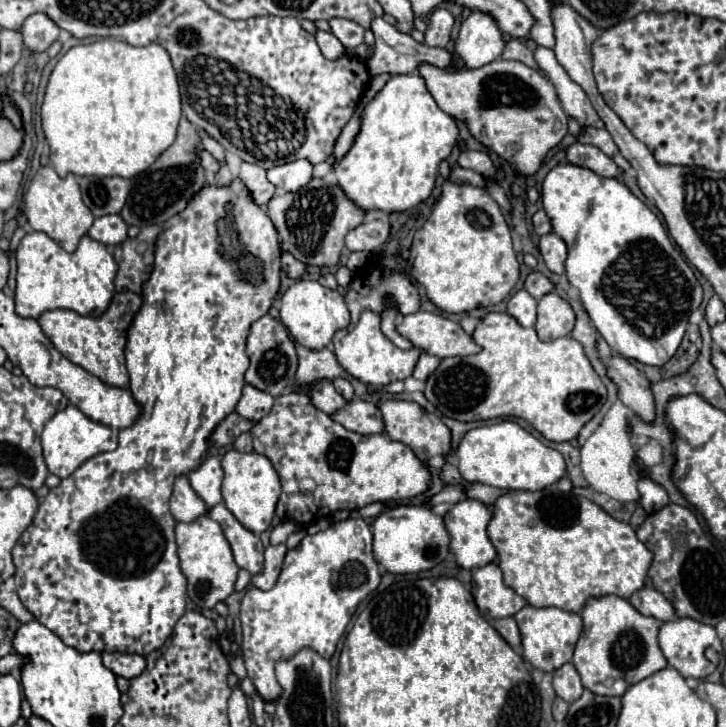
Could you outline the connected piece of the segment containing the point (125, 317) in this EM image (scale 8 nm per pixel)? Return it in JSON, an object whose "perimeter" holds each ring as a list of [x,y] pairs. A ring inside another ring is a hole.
{"perimeter":[[[118,292],[112,298],[108,310],[100,318],[80,316],[72,310],[50,310],[38,318],[38,324],[42,326],[44,334],[52,340],[56,350],[62,352],[70,362],[82,366],[86,372],[94,374],[108,386],[128,390],[128,370],[126,370],[124,350],[126,350],[128,328],[132,326],[132,320],[140,308],[142,308],[142,298],[138,294]]]}

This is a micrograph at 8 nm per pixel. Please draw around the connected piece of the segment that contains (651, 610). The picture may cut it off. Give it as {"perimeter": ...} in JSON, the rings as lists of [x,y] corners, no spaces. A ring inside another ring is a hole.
{"perimeter":[[[646,584],[642,590],[638,590],[636,594],[632,594],[630,604],[644,616],[652,616],[660,622],[670,622],[676,618],[674,606],[652,586]]]}

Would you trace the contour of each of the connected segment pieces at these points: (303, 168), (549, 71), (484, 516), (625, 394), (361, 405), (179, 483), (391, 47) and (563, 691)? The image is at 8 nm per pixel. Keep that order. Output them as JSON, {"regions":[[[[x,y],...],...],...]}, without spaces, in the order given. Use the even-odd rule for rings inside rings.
{"regions":[[[[296,160],[284,166],[270,168],[268,180],[286,192],[298,192],[302,186],[306,186],[312,180],[312,164]]],[[[538,46],[534,52],[534,58],[540,66],[540,70],[546,72],[546,76],[552,80],[552,84],[556,86],[556,94],[560,98],[562,108],[566,110],[566,114],[574,120],[578,120],[578,124],[582,128],[594,126],[594,128],[604,128],[604,122],[600,122],[600,116],[596,114],[592,102],[588,100],[586,92],[566,74],[566,70],[556,62],[554,52],[548,48]]],[[[466,498],[466,500],[460,500],[454,504],[454,508],[444,516],[444,522],[448,526],[448,532],[450,532],[450,542],[452,542],[452,552],[456,554],[456,562],[466,568],[466,570],[474,570],[474,568],[480,568],[480,566],[486,566],[490,562],[496,560],[496,548],[492,546],[490,538],[488,538],[488,522],[492,520],[492,510],[482,504],[482,502],[476,502],[474,498]]],[[[614,356],[606,366],[608,366],[608,376],[618,384],[620,400],[642,422],[652,424],[656,418],[656,404],[648,378],[642,376],[642,372],[634,364],[630,364],[620,356]]],[[[354,398],[344,408],[330,414],[330,418],[338,424],[342,424],[346,430],[352,430],[356,434],[380,434],[384,432],[382,414],[372,402],[364,402]]],[[[180,476],[174,484],[174,494],[170,498],[170,512],[176,522],[186,522],[186,524],[196,522],[200,516],[208,512],[204,502],[190,488],[186,476]]],[[[376,18],[376,22],[372,22],[372,32],[376,36],[374,56],[372,56],[372,60],[368,60],[368,70],[372,70],[372,76],[382,74],[382,72],[388,72],[392,76],[396,76],[396,74],[414,74],[414,72],[418,72],[420,64],[432,64],[432,66],[442,68],[442,70],[444,68],[454,68],[454,56],[446,48],[420,44],[410,34],[404,34],[404,32],[396,30],[384,18]]],[[[570,662],[554,672],[554,682],[552,684],[554,684],[556,696],[566,700],[568,704],[578,700],[582,690],[584,690],[584,686],[580,682],[580,676],[578,676],[578,672],[574,670],[574,666]]]]}

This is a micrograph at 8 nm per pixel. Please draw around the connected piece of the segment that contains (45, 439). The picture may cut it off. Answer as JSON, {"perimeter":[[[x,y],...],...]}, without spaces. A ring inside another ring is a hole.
{"perimeter":[[[68,404],[64,410],[60,410],[58,414],[54,414],[42,432],[42,448],[44,448],[44,460],[48,464],[48,470],[52,474],[56,474],[58,478],[68,478],[80,464],[84,464],[88,458],[100,454],[100,452],[108,452],[108,450],[116,450],[118,446],[118,436],[116,430],[98,424],[90,418],[86,418],[76,406]]]}

